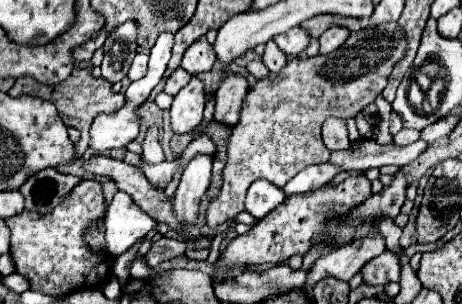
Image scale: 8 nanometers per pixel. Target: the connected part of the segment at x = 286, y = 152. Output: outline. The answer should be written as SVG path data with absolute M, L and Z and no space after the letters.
M387 22L375 28L361 28L357 32L351 32L345 44L331 54L317 54L313 58L299 56L297 60L287 60L281 72L269 72L267 78L257 80L257 84L249 88L241 106L239 124L235 124L227 140L227 164L223 168L223 184L221 184L219 196L209 202L207 216L205 216L207 226L217 228L223 222L233 220L239 212L243 212L247 188L255 180L263 178L275 184L277 188L283 188L305 166L327 162L331 152L325 148L321 140L323 122L329 116L355 118L367 104L375 102L375 98L387 86L393 66L399 60L403 60L405 52L407 52L407 38L403 28L397 22Z

